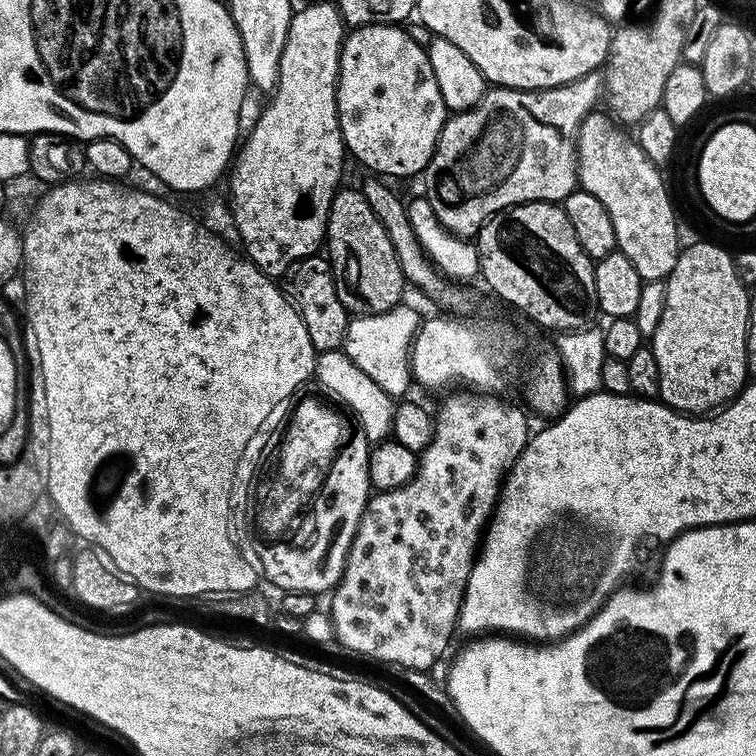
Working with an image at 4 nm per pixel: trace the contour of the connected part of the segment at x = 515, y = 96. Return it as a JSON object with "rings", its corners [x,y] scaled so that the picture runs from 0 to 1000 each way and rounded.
{"rings":[[[792,99],[772,101],[767,106],[761,106],[757,111],[747,111],[743,116],[716,116],[713,119],[694,119],[692,116],[663,116],[652,115],[642,120],[640,128],[628,138],[627,142],[616,144],[615,148],[604,148],[594,152],[587,161],[587,171],[577,189],[574,204],[569,209],[566,221],[558,229],[558,239],[566,250],[563,258],[569,272],[574,272],[574,283],[579,283],[579,294],[591,307],[598,307],[603,312],[624,315],[634,308],[635,302],[640,298],[655,280],[663,280],[665,275],[679,275],[681,270],[698,270],[704,265],[724,265],[726,267],[745,267],[755,255],[761,254],[765,247],[762,237],[762,197],[759,185],[755,179],[745,180],[741,169],[753,169],[761,172],[767,168],[769,160],[779,148],[790,142],[788,138],[796,132],[796,106]]]}

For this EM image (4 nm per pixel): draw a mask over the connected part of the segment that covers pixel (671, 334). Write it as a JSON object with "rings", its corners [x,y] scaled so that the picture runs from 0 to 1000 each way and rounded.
{"rings":[[[947,320],[915,323],[903,329],[889,361],[881,366],[878,409],[868,435],[860,439],[860,458],[870,479],[872,528],[893,545],[934,548],[971,529],[992,503],[987,447],[989,446],[991,382],[976,368],[970,335]]]}

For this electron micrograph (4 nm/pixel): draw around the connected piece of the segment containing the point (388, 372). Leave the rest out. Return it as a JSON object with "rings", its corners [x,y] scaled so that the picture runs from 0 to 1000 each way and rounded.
{"rings":[[[530,399],[505,415],[472,418],[462,422],[452,464],[479,493],[492,500],[516,525],[538,525],[540,512],[546,512],[548,508],[545,448],[549,447],[557,427],[558,418],[554,418],[540,399]]]}

